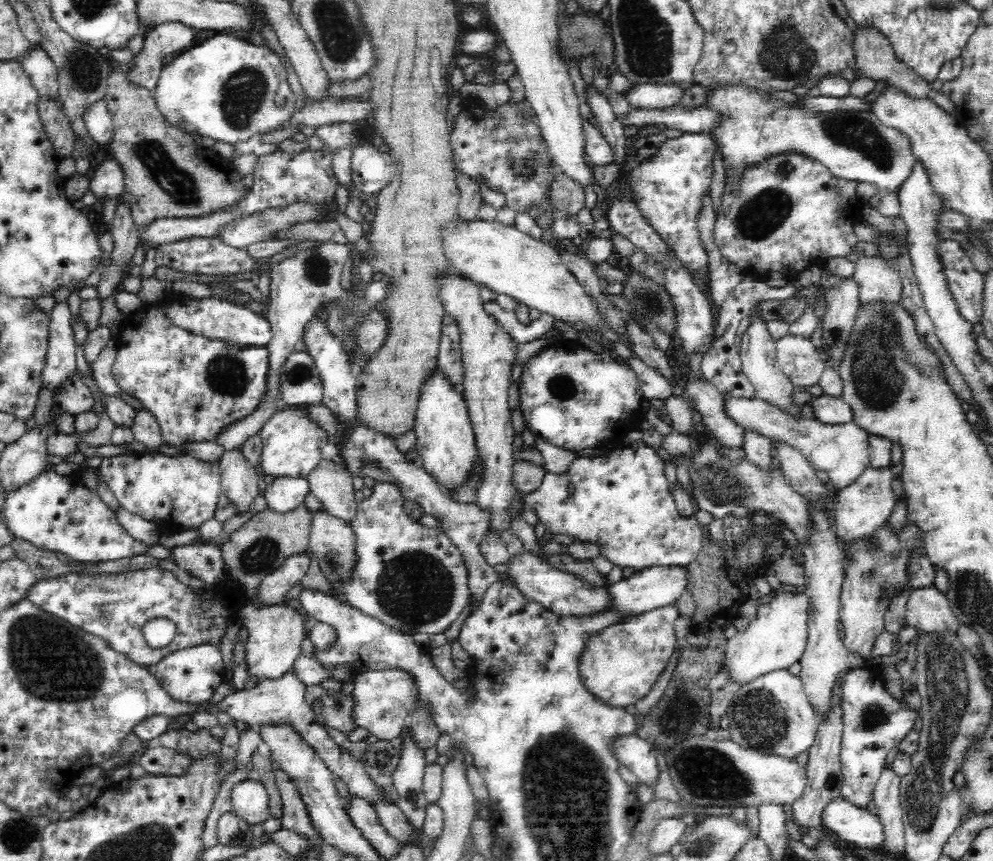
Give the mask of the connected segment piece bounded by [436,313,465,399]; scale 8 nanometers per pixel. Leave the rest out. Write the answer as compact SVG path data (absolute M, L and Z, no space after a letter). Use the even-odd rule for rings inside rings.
M446 313L442 321L441 343L436 368L441 369L441 372L452 381L454 388L461 393L464 399L464 367L460 341L458 323L453 316Z

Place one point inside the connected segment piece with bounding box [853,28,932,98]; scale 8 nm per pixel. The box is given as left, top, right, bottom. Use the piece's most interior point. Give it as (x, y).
(875, 58)

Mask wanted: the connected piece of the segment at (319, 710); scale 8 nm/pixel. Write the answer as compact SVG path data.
M344 685L339 692L329 690L326 695L319 697L313 704L313 711L320 725L332 727L347 736L357 728L356 721L353 720L354 706L356 703L352 692L348 685Z

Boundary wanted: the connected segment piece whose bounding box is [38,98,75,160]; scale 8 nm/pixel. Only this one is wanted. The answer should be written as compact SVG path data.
M39 98L38 107L42 128L53 144L54 154L58 160L70 157L75 147L74 130L70 129L69 118L65 116L61 104Z

